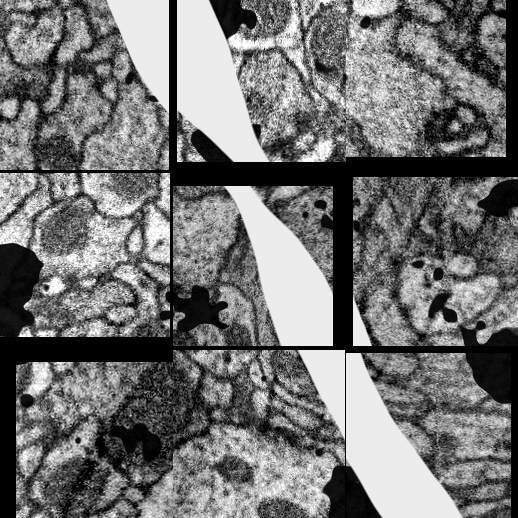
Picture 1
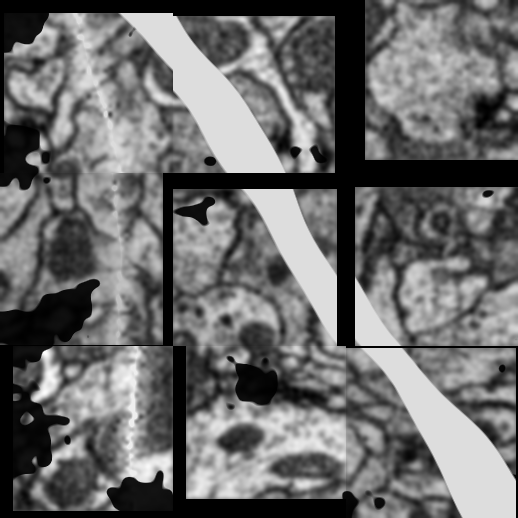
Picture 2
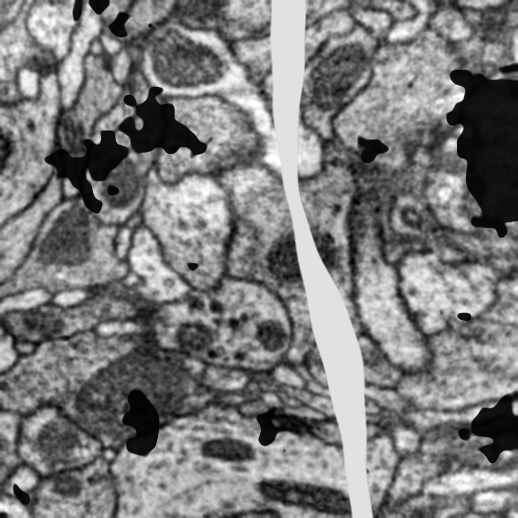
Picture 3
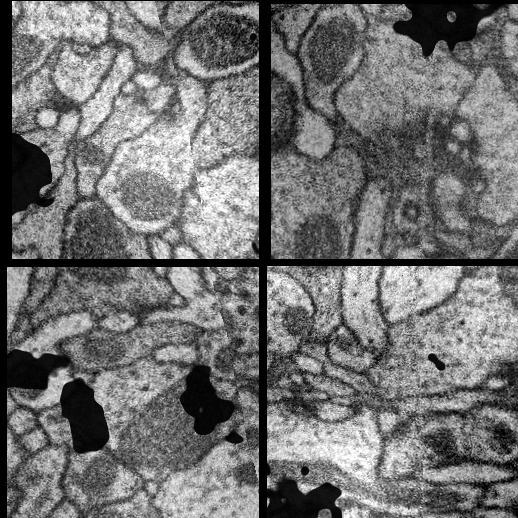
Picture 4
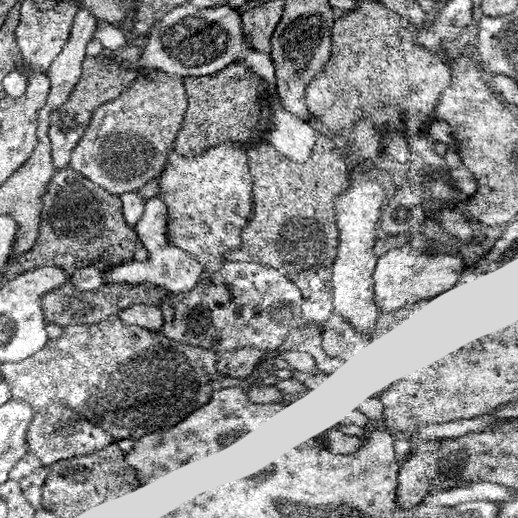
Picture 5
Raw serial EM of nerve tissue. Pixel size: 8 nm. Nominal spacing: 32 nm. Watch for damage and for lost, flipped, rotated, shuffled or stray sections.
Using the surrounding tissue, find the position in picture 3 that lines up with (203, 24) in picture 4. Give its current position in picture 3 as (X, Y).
(157, 37)

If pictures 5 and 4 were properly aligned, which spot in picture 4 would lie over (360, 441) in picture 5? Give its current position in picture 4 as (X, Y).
(345, 410)

